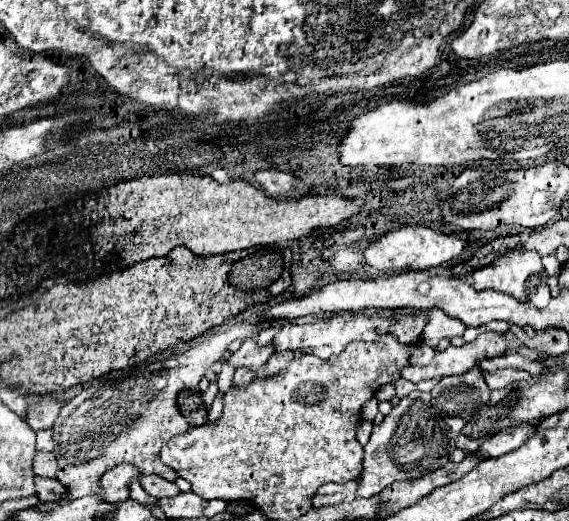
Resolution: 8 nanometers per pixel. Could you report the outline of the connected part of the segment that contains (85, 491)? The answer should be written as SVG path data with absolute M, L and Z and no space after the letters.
M244 322L240 326L234 326L225 332L207 332L199 342L195 342L195 346L189 346L183 352L173 352L163 360L151 360L149 358L147 362L139 362L139 364L129 366L127 370L121 370L121 372L103 374L103 376L95 378L93 382L89 382L75 398L71 398L65 404L65 408L61 410L61 414L57 416L57 420L53 424L55 458L57 458L57 464L59 464L57 480L67 488L67 500L91 496L93 488L97 488L97 480L101 480L101 476L107 470L115 468L117 464L131 464L131 466L139 468L143 474L157 474L157 476L163 476L169 482L175 482L177 474L159 460L159 450L167 440L171 440L173 436L181 434L189 428L189 424L185 422L185 418L181 416L179 406L177 406L179 392L199 390L199 378L205 374L207 368L211 368L215 362L219 362L224 357L230 342L248 340L259 334L262 329L274 326L281 327L285 323L252 325Z

